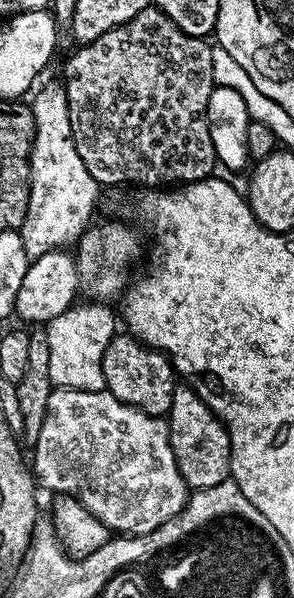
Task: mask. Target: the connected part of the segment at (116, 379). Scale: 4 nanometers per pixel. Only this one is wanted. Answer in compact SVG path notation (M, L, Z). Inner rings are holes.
M118 334L107 346L102 366L107 390L112 396L152 416L168 417L171 398L175 398L179 384L170 357L164 352L141 343L132 334Z

